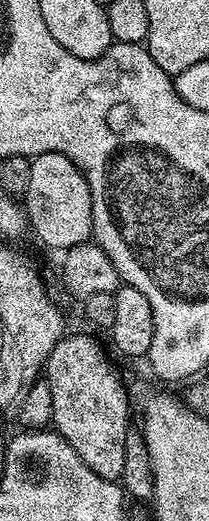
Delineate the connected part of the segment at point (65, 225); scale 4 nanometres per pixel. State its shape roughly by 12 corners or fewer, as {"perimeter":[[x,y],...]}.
{"perimeter":[[64,154],[30,161],[24,211],[50,248],[92,236],[92,194]]}

